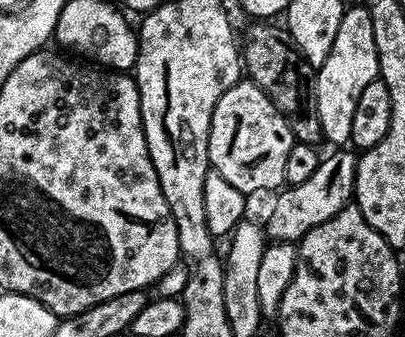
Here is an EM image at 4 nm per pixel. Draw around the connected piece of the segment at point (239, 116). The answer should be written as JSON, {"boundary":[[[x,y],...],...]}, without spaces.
{"boundary":[[[247,78],[237,80],[234,86],[230,86],[230,90],[222,94],[222,98],[218,98],[218,106],[214,106],[208,135],[208,163],[211,171],[222,174],[222,178],[226,178],[226,182],[230,182],[230,186],[234,186],[239,192],[271,193],[279,189],[284,184],[286,154],[290,154],[293,143],[294,137],[288,125],[288,117],[279,112],[274,102],[270,102],[267,94],[251,80]]]}

